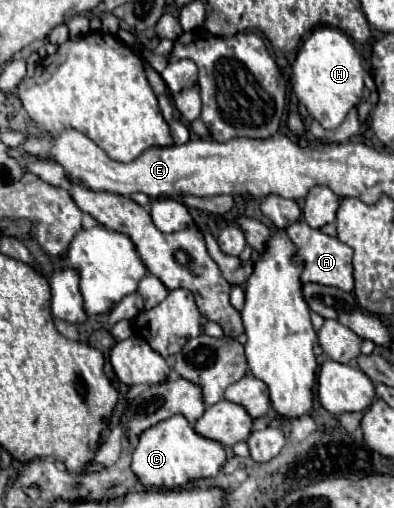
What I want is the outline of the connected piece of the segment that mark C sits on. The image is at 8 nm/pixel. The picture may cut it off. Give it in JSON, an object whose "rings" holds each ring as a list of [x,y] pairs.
{"rings":[[[175,414],[147,428],[139,436],[139,444],[133,452],[131,468],[135,470],[135,474],[139,474],[143,486],[173,490],[173,488],[187,486],[187,482],[191,480],[215,476],[223,464],[225,464],[225,446],[217,440],[209,440],[197,434],[183,414]]]}

